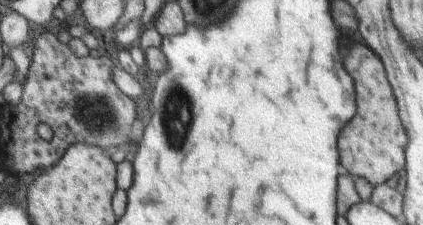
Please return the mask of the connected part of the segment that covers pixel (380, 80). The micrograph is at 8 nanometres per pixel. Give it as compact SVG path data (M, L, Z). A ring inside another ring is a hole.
M353 43L345 57L345 69L357 77L357 97L361 97L361 115L353 125L341 129L341 168L354 179L361 178L372 186L384 183L403 167L403 147L407 134L401 129L395 95L391 95L381 61L361 43ZM365 105L365 109L363 109Z

